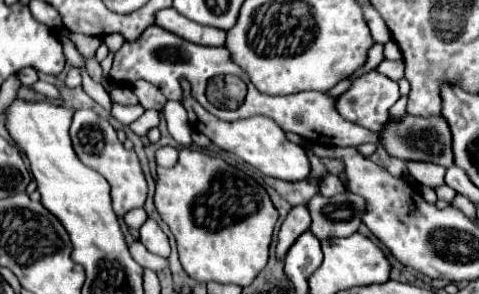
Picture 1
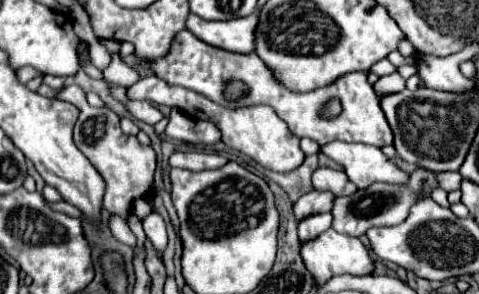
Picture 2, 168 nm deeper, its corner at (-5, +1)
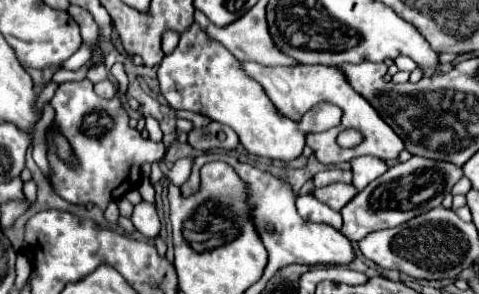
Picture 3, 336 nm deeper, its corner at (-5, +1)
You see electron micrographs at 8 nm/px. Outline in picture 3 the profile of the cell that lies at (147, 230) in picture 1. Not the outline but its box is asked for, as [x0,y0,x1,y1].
[130,200,160,238]

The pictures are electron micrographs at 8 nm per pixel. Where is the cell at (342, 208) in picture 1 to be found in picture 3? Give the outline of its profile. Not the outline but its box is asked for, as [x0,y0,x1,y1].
[342,156,462,242]

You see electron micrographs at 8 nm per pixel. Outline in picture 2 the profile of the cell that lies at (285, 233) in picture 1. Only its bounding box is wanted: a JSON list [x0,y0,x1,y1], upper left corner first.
[294,190,334,222]

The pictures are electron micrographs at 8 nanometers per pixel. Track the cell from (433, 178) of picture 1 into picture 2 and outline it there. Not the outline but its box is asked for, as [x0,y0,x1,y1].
[436,172,462,192]

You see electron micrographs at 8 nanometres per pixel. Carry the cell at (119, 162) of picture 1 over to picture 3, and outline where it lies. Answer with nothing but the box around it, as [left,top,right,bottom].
[48,80,164,210]

